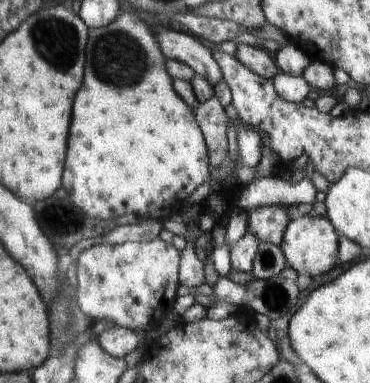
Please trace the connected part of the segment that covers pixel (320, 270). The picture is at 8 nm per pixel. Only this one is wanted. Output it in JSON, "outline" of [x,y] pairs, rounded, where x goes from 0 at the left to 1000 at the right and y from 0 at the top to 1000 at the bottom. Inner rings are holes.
{"outline":[[[841,556],[789,572],[778,582],[757,648],[776,689],[803,710],[805,721],[870,721],[916,687],[914,619],[905,595],[884,569]]]}

